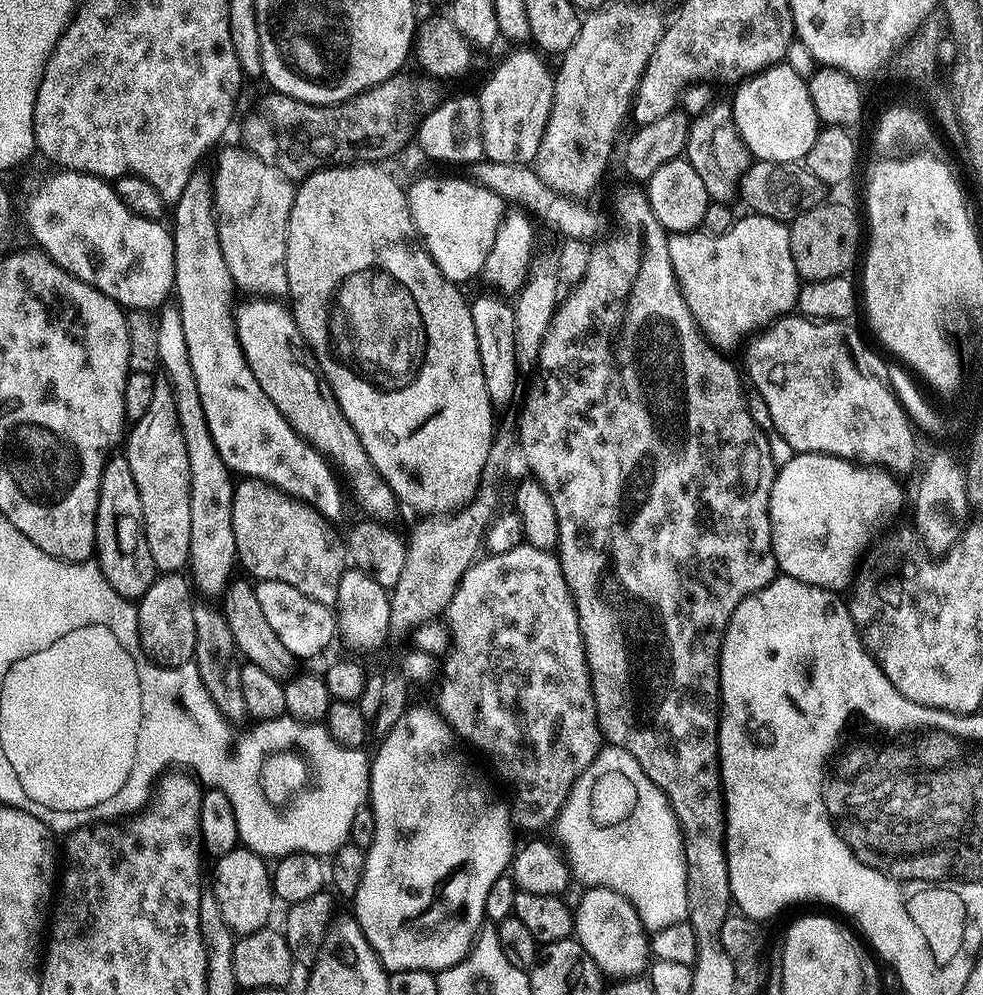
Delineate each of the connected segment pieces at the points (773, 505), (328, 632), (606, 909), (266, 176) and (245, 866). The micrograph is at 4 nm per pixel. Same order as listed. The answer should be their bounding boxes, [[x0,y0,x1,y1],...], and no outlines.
[[768,452,904,590],[255,580,338,656],[574,885,650,978],[210,145,295,298],[210,846,274,937]]

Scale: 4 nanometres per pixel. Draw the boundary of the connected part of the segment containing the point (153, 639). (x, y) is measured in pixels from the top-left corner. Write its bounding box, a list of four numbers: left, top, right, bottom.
[136,570,196,668]

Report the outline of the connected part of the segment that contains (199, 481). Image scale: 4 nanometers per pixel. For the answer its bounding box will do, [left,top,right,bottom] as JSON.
[175,394,236,597]

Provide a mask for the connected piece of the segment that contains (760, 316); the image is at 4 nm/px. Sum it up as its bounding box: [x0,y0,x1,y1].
[669,214,802,350]

